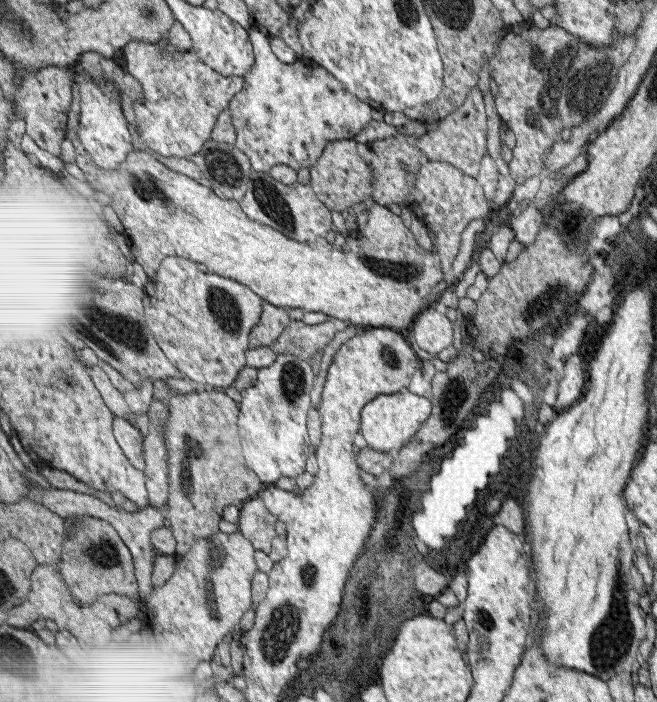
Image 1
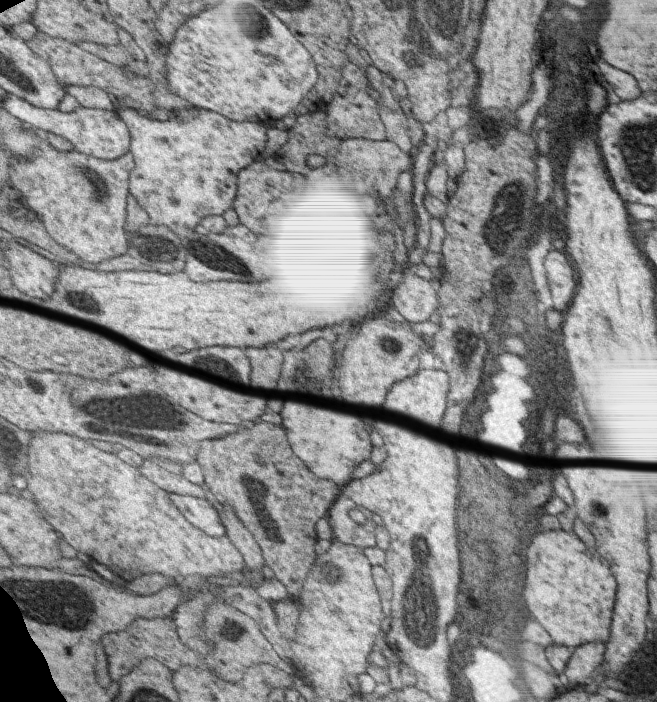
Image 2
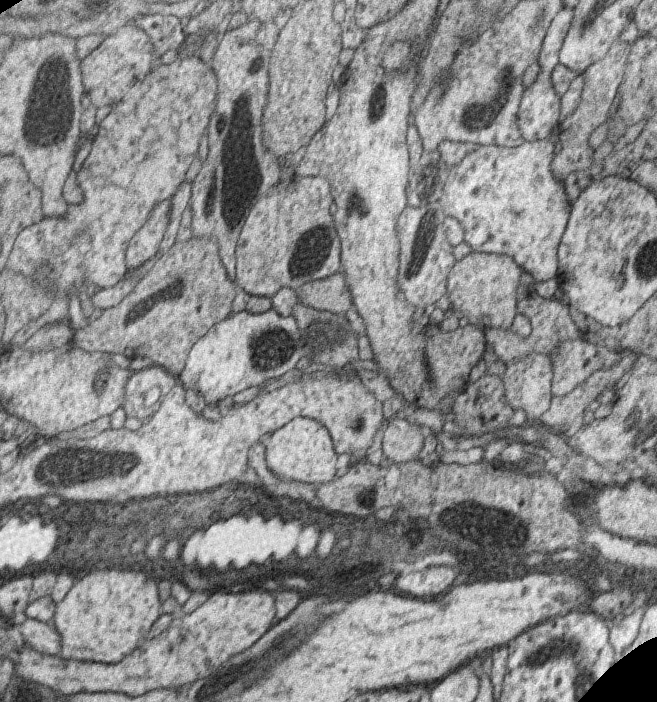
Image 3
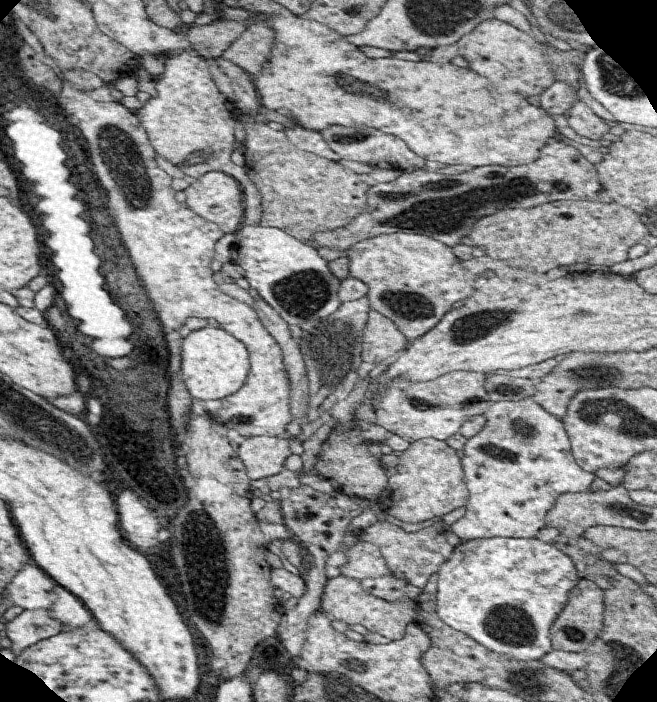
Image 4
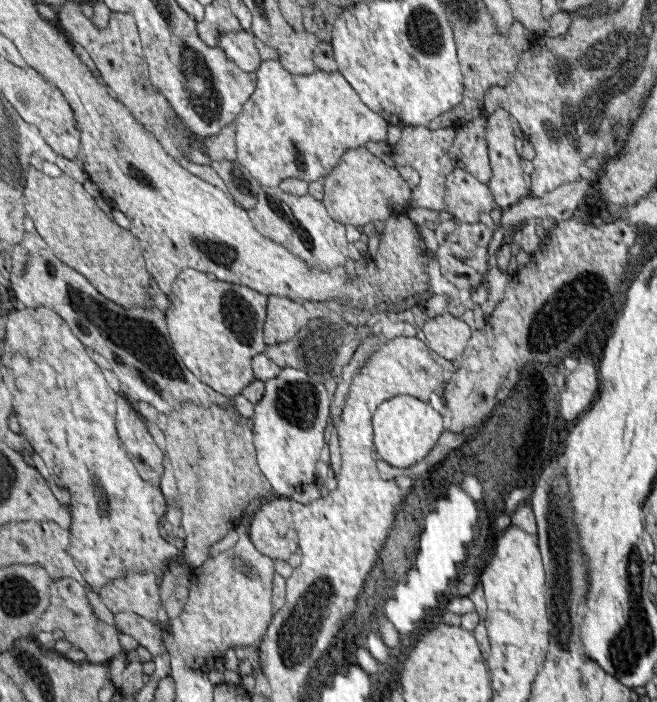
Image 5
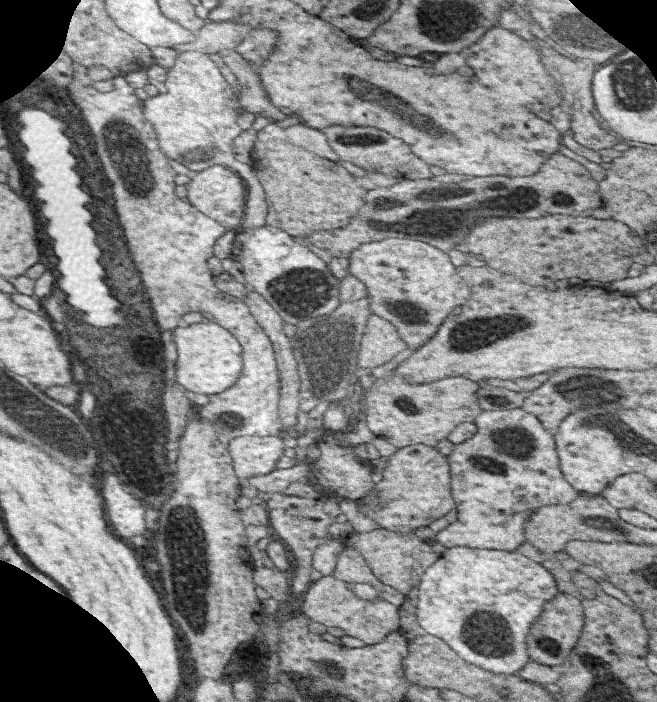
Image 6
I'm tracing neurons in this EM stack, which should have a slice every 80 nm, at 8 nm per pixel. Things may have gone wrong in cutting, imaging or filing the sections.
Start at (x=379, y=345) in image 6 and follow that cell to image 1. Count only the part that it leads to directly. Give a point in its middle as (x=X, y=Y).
(x=276, y=319)

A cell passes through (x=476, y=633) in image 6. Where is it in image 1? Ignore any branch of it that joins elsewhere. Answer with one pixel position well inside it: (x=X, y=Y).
(x=377, y=39)

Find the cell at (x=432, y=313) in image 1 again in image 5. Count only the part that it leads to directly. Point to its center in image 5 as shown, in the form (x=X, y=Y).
(x=447, y=336)

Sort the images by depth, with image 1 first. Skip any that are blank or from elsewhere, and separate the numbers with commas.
1, 2, 3, 5, 4, 6

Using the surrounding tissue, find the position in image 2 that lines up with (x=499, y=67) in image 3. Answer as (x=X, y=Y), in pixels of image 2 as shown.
(x=57, y=169)

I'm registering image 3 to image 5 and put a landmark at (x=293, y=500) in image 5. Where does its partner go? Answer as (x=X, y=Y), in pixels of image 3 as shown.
(x=183, y=398)

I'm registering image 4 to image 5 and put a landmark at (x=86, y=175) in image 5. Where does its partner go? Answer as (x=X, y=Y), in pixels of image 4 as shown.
(x=617, y=271)

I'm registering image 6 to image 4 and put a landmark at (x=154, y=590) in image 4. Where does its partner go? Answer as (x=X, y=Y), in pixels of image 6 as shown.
(x=142, y=581)

